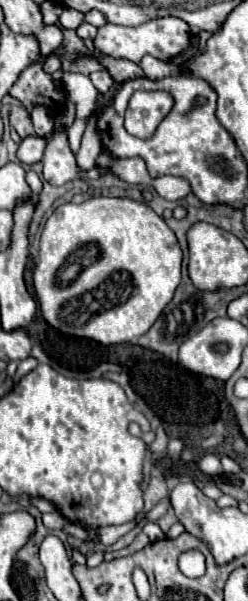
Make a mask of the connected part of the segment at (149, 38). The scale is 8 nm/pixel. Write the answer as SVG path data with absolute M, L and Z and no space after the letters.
M163 17L163 19L155 19L155 21L147 21L139 27L121 27L121 25L113 25L113 23L105 23L103 27L97 29L97 37L93 39L95 49L119 59L129 59L133 63L139 63L143 55L153 55L161 61L179 55L183 49L187 49L190 45L191 31L185 21L177 19L177 17Z

